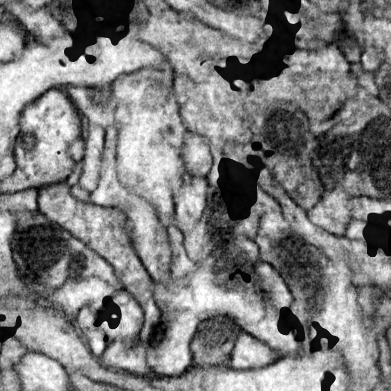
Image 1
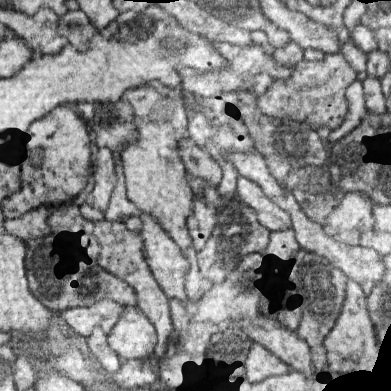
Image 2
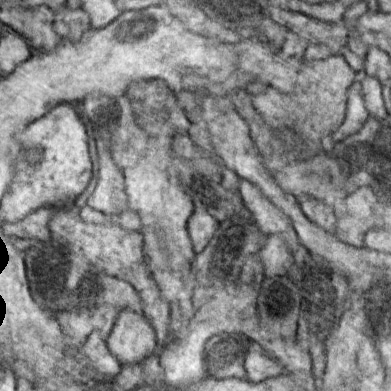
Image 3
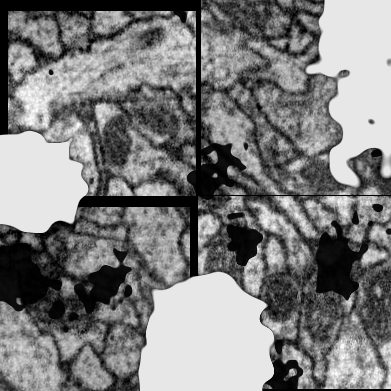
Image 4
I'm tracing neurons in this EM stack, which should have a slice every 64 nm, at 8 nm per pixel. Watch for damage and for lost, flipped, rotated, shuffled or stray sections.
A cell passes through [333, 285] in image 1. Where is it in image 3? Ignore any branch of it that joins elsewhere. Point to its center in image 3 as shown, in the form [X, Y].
[352, 359]

